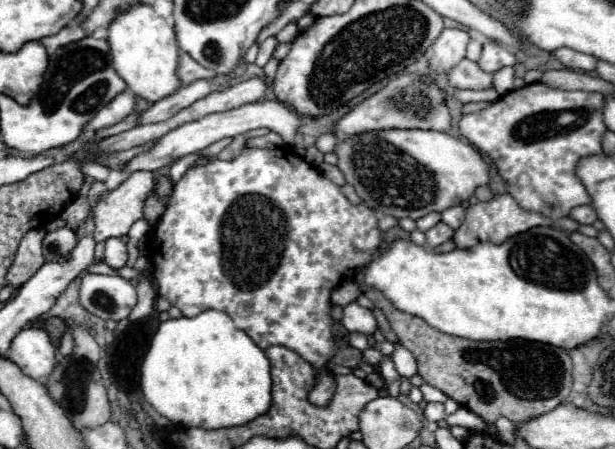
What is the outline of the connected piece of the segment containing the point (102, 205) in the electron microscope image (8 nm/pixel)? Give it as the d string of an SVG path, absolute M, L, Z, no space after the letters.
M133 172L119 188L103 194L95 206L91 206L91 216L93 216L93 224L95 224L95 230L93 230L93 238L97 242L103 242L107 238L121 238L129 232L129 228L133 226L133 222L137 222L139 218L143 218L143 204L145 204L145 198L153 192L155 188L155 176L153 172Z

